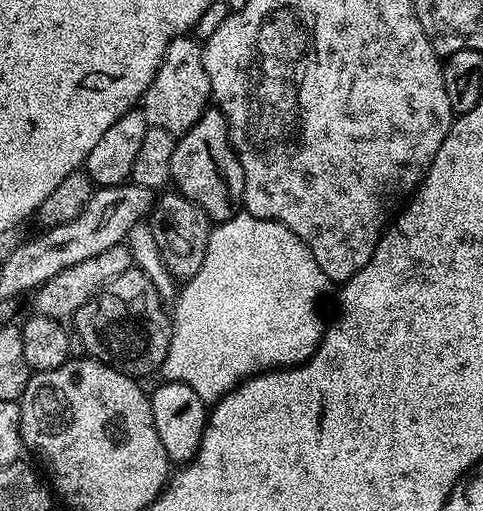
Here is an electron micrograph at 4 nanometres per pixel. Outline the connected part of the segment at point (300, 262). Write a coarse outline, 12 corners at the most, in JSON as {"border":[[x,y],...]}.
{"border":[[243,210],[208,233],[162,365],[215,402],[304,364],[308,245]]}

